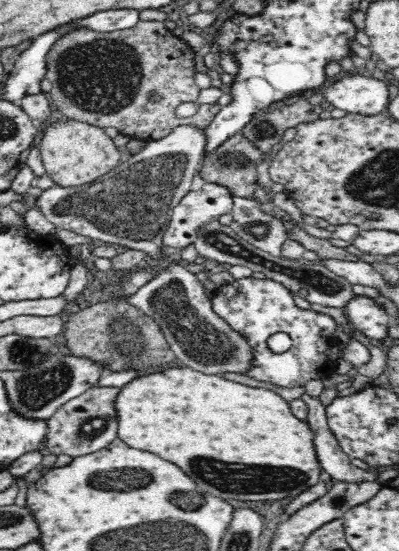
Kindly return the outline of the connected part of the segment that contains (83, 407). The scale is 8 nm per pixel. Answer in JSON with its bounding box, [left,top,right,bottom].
[44,386,119,457]

